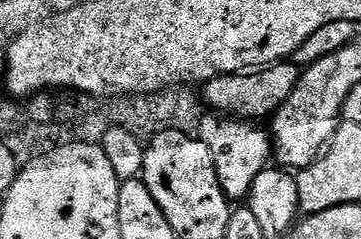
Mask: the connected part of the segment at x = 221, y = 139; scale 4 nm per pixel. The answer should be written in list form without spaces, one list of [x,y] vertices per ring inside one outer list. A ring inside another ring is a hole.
[[[207,112],[202,115],[197,137],[209,152],[213,172],[219,181],[220,189],[223,190],[224,197],[228,200],[246,199],[253,180],[257,180],[257,176],[268,169],[273,143],[268,131],[264,127],[262,130],[259,126],[262,125],[251,120],[224,116],[218,112]]]

